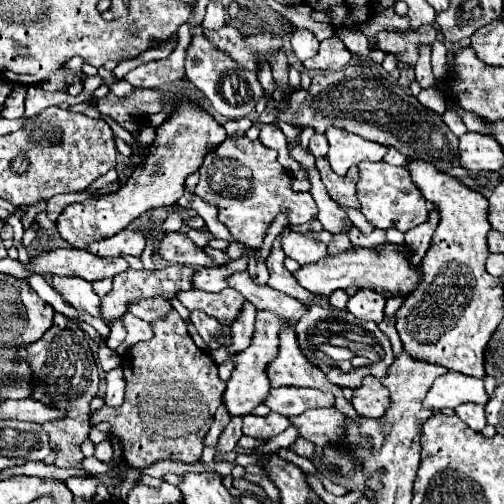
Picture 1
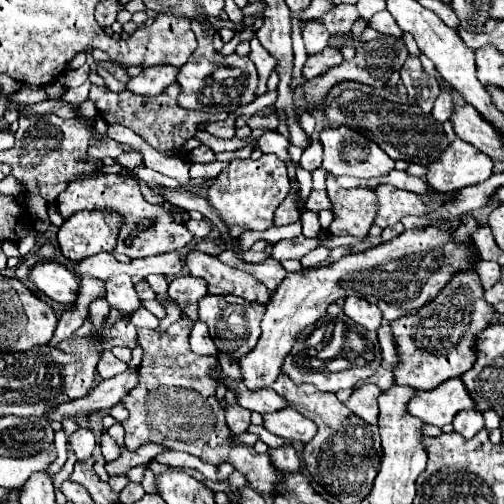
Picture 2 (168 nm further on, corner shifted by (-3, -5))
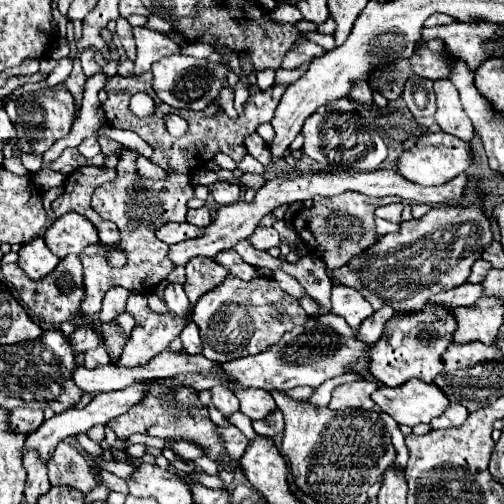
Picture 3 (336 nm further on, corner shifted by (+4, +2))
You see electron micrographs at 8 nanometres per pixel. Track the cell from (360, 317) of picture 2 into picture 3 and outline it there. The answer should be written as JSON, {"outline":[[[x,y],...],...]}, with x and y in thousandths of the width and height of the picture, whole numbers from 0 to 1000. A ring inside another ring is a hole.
{"outline":[[[663,567],[659,571],[659,619],[679,627],[698,651],[714,651],[718,635],[738,627],[734,599],[690,567]]]}

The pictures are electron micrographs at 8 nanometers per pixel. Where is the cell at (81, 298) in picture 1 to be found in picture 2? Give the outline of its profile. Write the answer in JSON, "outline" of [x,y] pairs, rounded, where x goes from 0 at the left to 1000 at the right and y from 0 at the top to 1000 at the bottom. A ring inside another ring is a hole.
{"outline":[[[77,518],[62,530],[58,554],[105,597],[145,605],[153,593],[153,550],[117,518]]]}

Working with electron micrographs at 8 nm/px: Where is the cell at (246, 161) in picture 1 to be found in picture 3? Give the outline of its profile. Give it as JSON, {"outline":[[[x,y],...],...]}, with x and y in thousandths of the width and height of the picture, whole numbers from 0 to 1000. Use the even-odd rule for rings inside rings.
{"outline":[[[425,361],[421,365],[421,389],[429,397],[433,409],[452,409],[452,405],[464,405],[476,397],[476,385],[480,385],[480,369],[476,365],[456,365],[456,361]]]}

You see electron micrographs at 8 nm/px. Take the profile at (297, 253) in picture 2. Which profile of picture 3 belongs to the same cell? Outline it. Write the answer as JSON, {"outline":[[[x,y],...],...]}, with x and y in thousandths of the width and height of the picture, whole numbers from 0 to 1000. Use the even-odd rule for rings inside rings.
{"outline":[[[508,452],[508,460],[492,476],[512,496],[532,496],[540,488],[556,488],[556,468],[544,452]]]}

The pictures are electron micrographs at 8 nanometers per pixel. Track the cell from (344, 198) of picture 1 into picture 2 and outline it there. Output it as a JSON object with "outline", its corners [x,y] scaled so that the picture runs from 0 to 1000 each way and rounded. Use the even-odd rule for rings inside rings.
{"outline":[[[649,347],[649,387],[657,395],[665,435],[653,446],[657,466],[700,466],[728,470],[744,435],[748,395],[728,371],[677,375],[661,347]]]}

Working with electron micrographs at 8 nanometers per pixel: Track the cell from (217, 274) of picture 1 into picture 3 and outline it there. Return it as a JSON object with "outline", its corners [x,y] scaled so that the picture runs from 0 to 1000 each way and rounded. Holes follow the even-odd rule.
{"outline":[[[333,563],[325,571],[325,599],[345,627],[377,627],[377,595],[361,563]]]}

